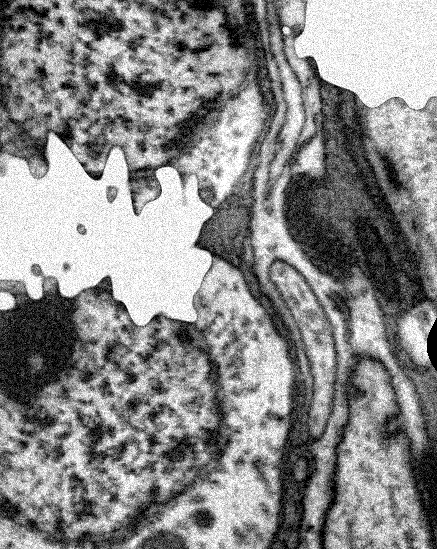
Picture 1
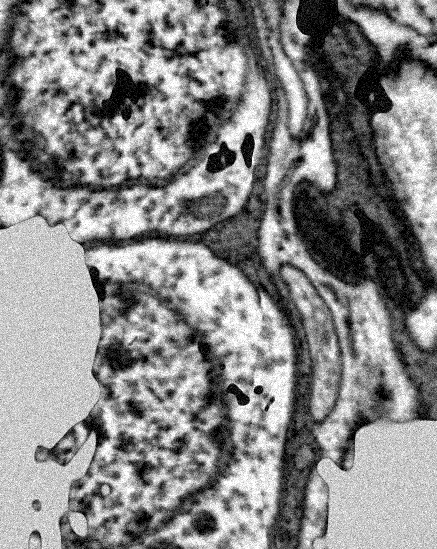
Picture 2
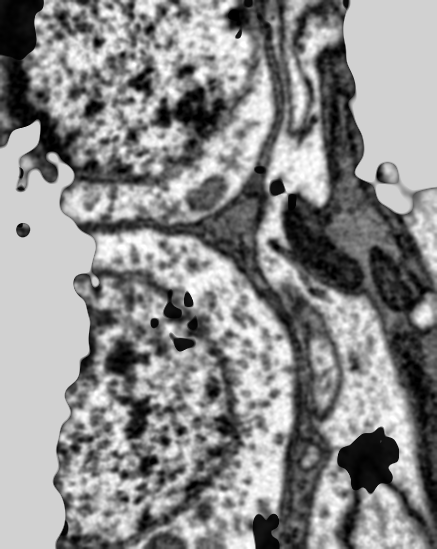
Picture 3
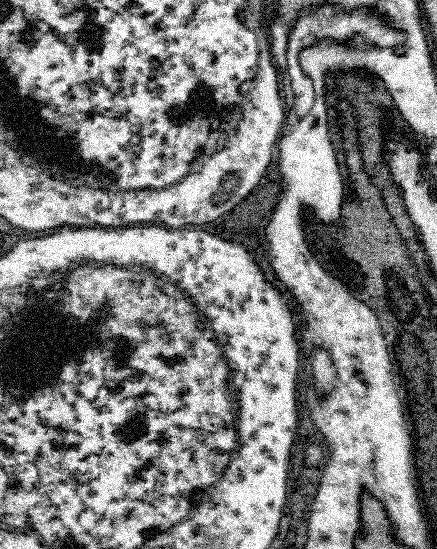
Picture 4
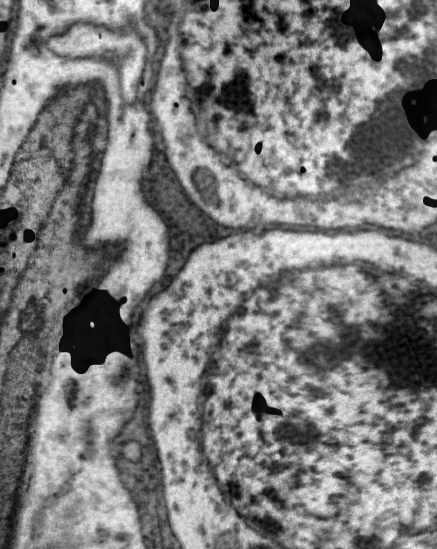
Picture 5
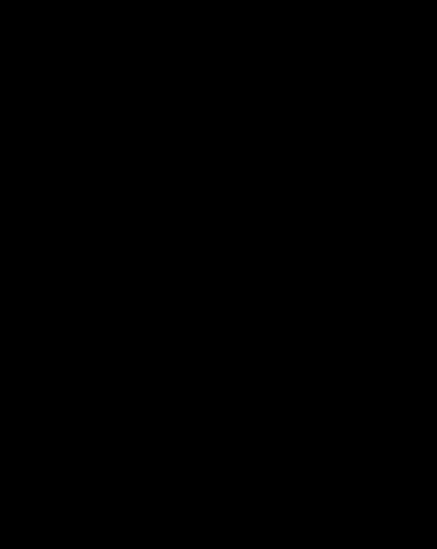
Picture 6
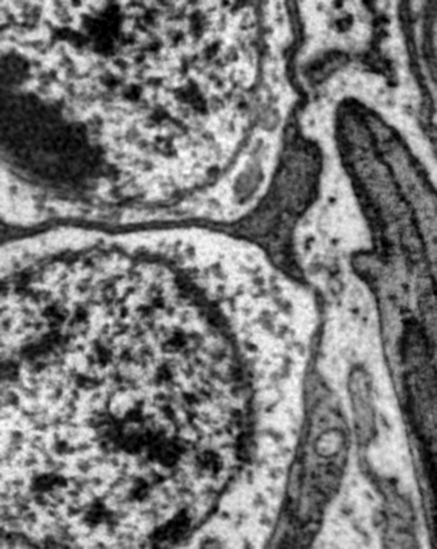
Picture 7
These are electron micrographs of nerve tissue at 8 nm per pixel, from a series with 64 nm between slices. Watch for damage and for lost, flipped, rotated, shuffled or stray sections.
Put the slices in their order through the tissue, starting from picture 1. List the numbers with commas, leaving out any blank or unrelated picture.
1, 2, 3, 4, 5, 7

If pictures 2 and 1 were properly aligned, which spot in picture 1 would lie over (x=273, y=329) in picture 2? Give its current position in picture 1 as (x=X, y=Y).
(x=273, y=335)

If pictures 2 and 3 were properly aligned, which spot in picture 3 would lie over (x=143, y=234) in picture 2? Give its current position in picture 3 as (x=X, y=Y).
(x=135, y=226)

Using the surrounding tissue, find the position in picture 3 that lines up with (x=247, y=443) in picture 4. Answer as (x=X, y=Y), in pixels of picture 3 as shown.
(x=249, y=441)

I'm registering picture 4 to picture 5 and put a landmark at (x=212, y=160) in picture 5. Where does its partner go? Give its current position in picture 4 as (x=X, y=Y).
(x=228, y=158)

